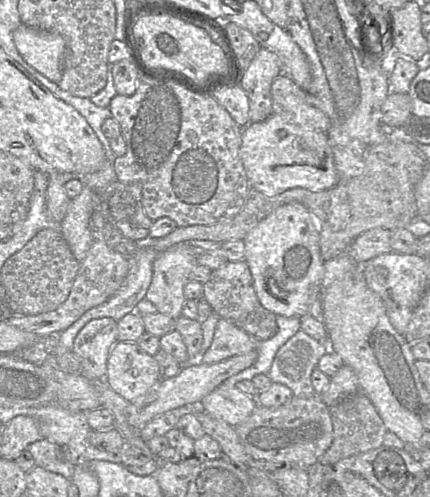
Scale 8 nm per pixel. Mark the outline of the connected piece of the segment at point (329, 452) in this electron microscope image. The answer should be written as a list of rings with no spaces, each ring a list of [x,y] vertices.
[[[354,393],[342,398],[329,407],[329,412],[332,420],[333,439],[330,447],[317,459],[316,463],[335,464],[343,458],[382,446],[384,435],[388,431],[372,403],[363,394]]]

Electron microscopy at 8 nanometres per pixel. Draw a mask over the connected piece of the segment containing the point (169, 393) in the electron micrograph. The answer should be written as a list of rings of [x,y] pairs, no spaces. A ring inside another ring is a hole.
[[[253,349],[245,354],[236,355],[217,363],[189,363],[185,365],[175,376],[160,380],[148,393],[130,402],[128,423],[139,432],[145,424],[159,415],[181,407],[199,404],[203,397],[221,385],[226,379],[250,367],[256,361],[257,356],[257,350]]]

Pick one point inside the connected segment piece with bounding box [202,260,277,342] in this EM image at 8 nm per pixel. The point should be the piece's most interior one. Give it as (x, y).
(230, 292)

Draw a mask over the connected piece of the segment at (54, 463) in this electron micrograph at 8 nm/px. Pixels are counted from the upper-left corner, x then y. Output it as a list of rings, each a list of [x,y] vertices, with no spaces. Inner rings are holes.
[[[43,438],[31,443],[26,449],[32,454],[37,466],[71,481],[76,467],[64,458],[59,446]]]

